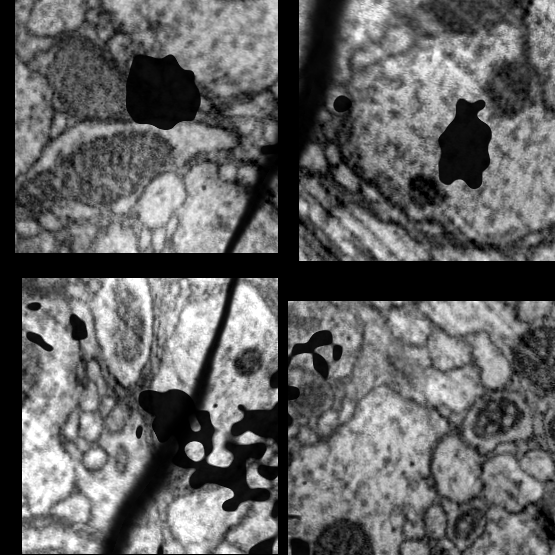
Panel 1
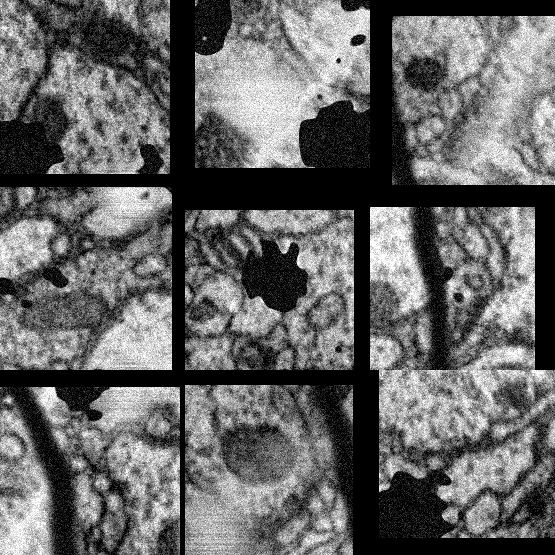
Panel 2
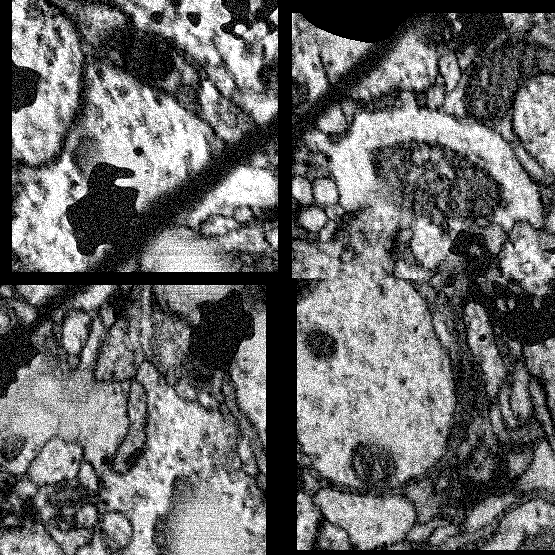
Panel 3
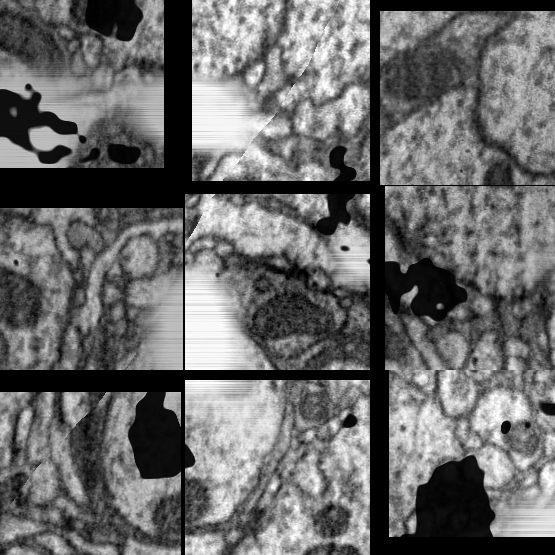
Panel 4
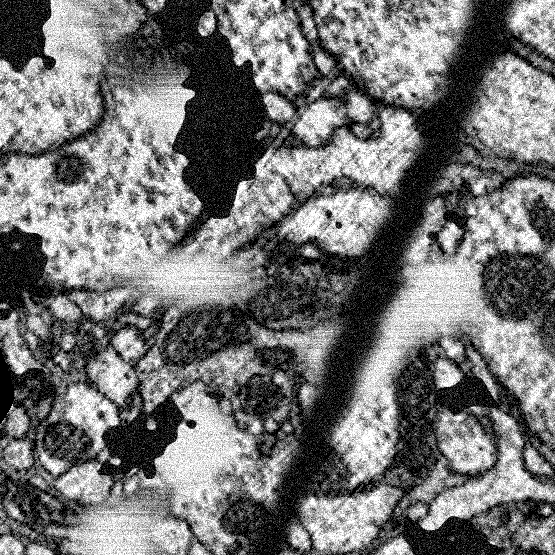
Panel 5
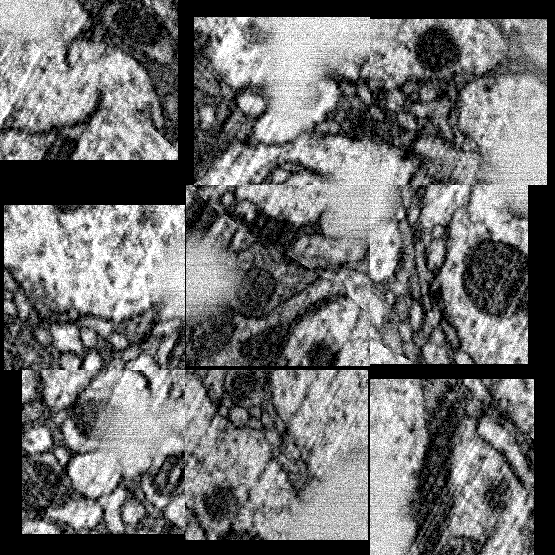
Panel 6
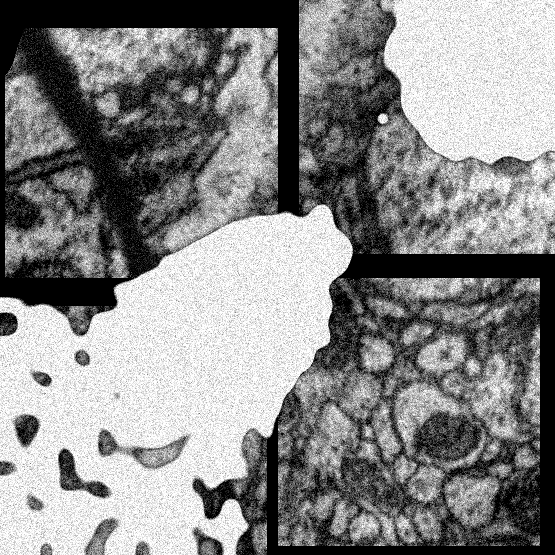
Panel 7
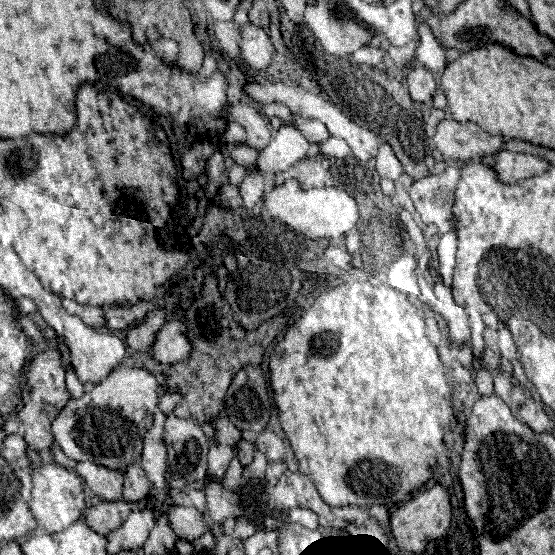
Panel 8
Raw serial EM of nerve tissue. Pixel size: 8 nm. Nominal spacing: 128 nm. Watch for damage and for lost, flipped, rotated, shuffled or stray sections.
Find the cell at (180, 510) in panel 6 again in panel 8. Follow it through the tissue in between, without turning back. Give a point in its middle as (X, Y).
(184, 521)

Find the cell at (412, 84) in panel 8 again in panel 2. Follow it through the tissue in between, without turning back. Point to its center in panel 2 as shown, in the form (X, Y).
(451, 102)

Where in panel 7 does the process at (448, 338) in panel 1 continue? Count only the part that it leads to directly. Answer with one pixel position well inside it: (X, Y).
(376, 355)

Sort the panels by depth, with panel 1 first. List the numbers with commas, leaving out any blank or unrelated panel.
1, 2, 3, 4, 5, 6, 7, 8

